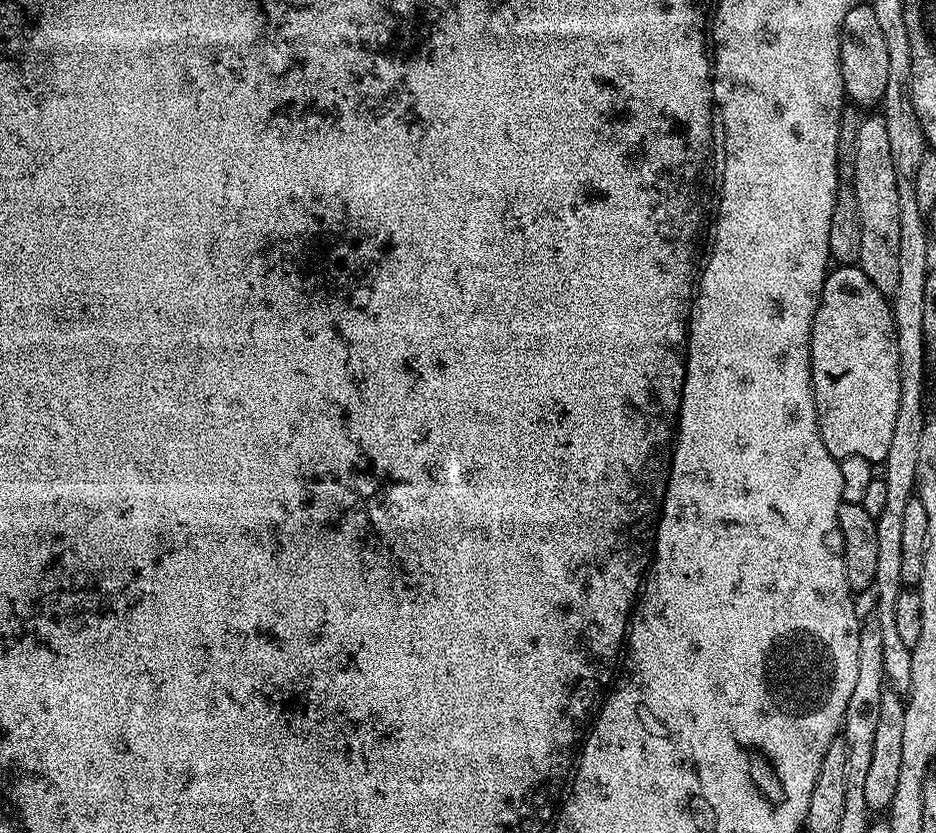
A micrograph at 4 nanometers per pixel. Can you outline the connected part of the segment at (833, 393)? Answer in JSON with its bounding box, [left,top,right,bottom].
[810,266,900,462]

